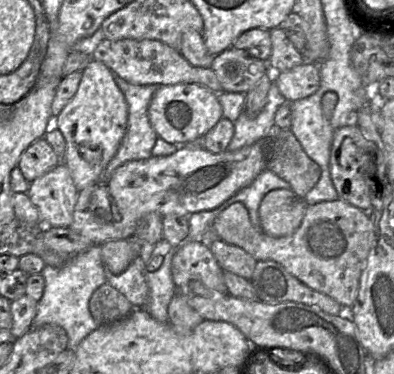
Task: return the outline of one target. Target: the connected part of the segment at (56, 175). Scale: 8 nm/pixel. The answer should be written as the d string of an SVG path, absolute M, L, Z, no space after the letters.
M64 163L31 182L27 191L45 227L70 227L78 194Z

